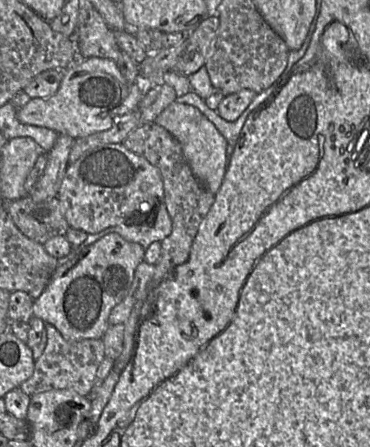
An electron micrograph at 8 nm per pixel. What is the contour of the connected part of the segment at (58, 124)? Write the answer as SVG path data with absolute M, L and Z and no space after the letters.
M91 57L64 70L61 84L50 97L33 98L18 109L17 119L26 125L51 129L58 134L83 138L109 130L114 119L136 110L143 95L135 82L129 82L111 59Z

